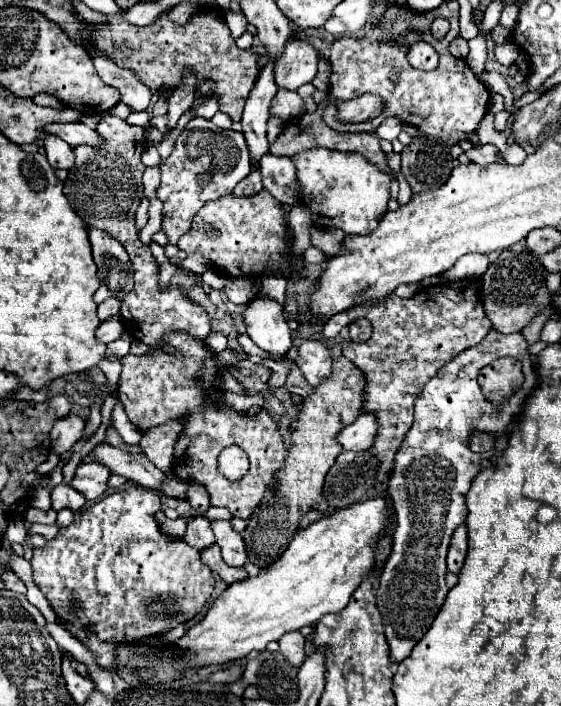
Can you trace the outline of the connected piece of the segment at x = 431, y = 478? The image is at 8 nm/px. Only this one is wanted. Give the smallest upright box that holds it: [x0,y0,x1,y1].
[375,331,537,663]

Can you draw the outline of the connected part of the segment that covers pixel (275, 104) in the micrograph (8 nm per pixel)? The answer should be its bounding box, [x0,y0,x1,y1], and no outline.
[271,89,305,121]

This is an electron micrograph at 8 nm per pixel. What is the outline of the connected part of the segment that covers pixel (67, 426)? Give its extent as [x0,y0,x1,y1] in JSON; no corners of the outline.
[51,415,85,455]

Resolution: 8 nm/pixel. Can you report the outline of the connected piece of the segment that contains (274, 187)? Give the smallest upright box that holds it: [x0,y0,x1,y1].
[261,153,301,205]

